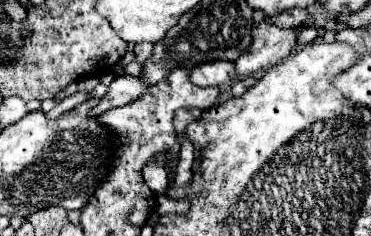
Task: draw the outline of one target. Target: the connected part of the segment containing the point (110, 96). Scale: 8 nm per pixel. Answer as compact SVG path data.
M114 77L114 81L108 85L108 93L100 99L100 103L94 107L92 111L92 119L102 115L104 111L108 109L114 109L114 107L122 107L126 105L128 101L134 101L140 97L142 91L146 91L148 87L138 79L138 77Z

